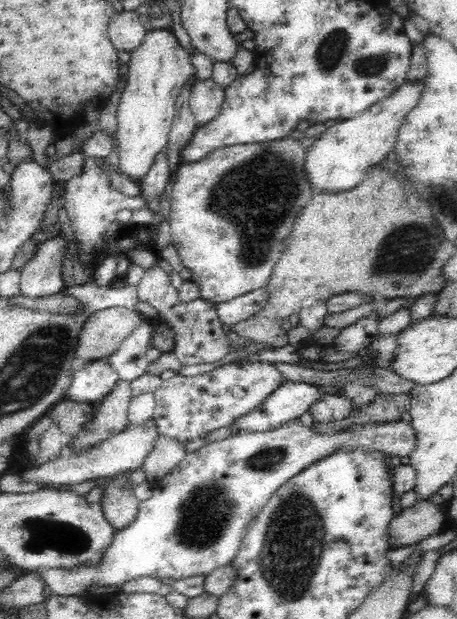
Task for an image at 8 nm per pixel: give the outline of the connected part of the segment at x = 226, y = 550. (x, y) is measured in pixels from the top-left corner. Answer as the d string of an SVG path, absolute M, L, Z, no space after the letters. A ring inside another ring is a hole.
M292 419L290 422L285 422L282 426L276 427L274 430L266 430L264 432L252 431L246 433L238 433L237 435L230 435L223 440L217 440L215 442L206 443L202 448L193 452L187 452L185 457L179 462L178 466L173 470L170 470L169 474L166 474L163 478L155 480L152 483L152 496L139 504L139 509L136 513L136 518L123 529L115 532L114 538L111 540L106 552L102 555L100 562L97 565L82 565L78 563L70 568L38 568L36 573L44 579L44 586L48 586L51 589L52 595L58 596L76 596L76 594L85 593L90 586L122 586L124 582L132 580L132 578L140 578L144 576L150 576L152 578L174 578L174 580L182 580L183 578L190 578L191 576L208 576L216 568L220 566L226 566L230 564L231 560L238 554L242 541L247 534L249 524L260 514L261 508L270 500L270 497L284 485L288 480L300 475L304 470L308 469L312 464L320 462L335 453L336 450L342 449L348 452L352 452L356 449L362 449L364 452L371 453L372 451L380 451L391 456L409 456L409 454L416 448L416 431L412 428L411 422L400 420L400 422L370 422L368 424L354 425L354 430L340 430L332 434L327 433L314 433L311 427L300 425L298 419Z

